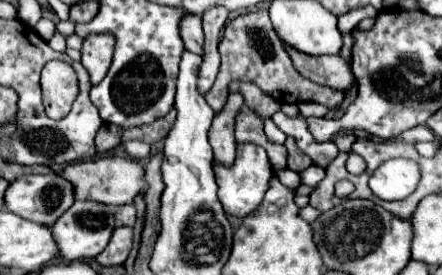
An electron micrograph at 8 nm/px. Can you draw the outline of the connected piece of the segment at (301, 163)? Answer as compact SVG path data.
M287 138L285 146L287 146L287 150L289 150L289 170L293 170L293 172L303 172L305 168L309 168L309 166L313 164L313 160L297 148L297 144L295 144L293 138Z

